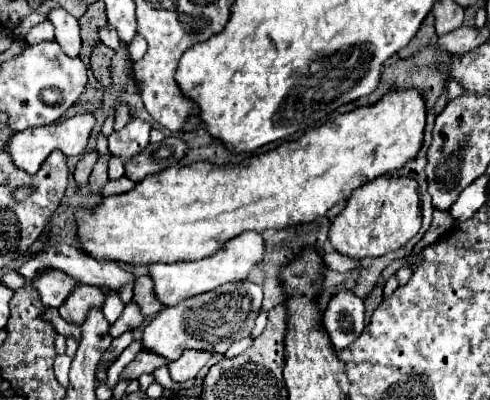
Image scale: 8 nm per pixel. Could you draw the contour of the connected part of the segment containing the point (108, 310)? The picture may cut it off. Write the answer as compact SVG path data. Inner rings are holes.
M108 293L108 295L106 295L104 309L102 309L102 313L106 315L106 321L112 325L112 323L120 317L122 311L124 311L124 305L122 305L120 297L114 297L114 293Z

